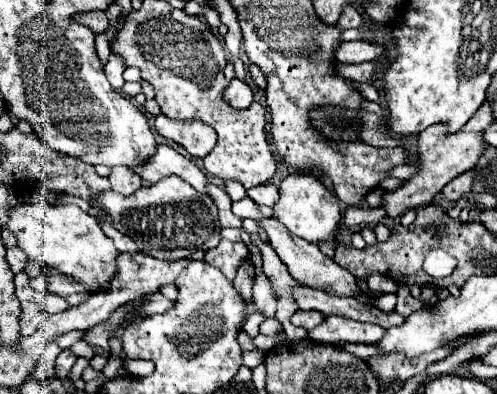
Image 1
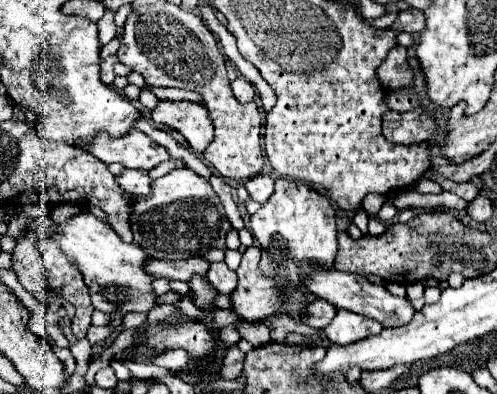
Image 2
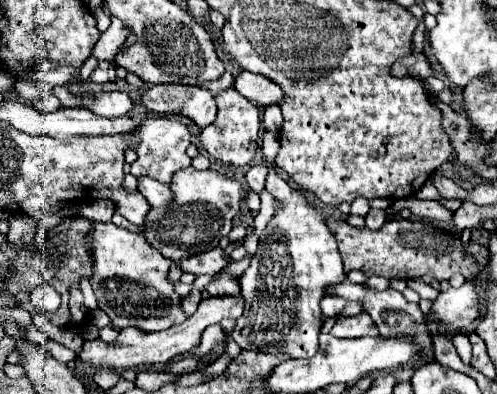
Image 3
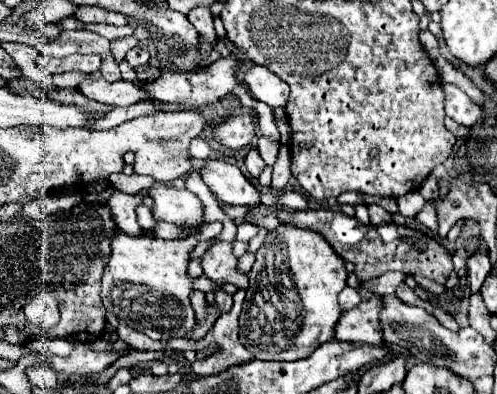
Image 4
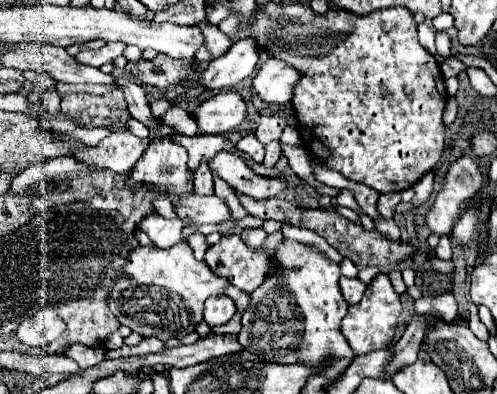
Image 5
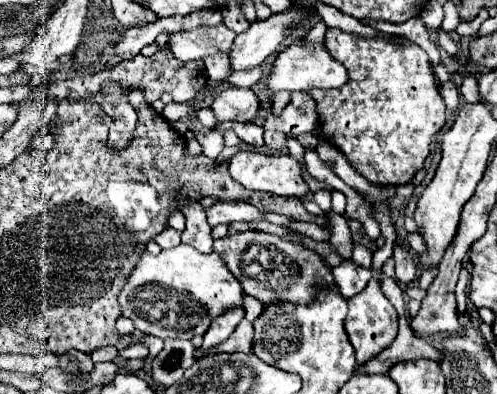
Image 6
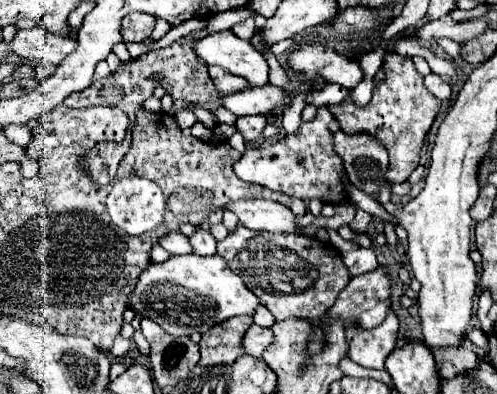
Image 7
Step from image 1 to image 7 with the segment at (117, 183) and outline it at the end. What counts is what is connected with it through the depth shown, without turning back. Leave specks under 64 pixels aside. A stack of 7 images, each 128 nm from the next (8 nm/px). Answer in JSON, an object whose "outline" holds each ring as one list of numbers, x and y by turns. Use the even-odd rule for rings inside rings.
{"outline":[[238,200,226,210,234,212,240,222,252,230,266,230,274,234,290,234,300,230,296,214,288,206,274,200]]}

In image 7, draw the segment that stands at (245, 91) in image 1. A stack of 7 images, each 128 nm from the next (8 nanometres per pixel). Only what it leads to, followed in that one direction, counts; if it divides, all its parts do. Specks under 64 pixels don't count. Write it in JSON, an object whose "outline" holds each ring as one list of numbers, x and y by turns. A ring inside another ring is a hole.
{"outline":[[304,44,288,56,288,66,298,74,304,72,306,80,312,82,318,74,326,82,334,82,346,88,356,88,364,80,364,70,358,60,342,56,320,44]]}

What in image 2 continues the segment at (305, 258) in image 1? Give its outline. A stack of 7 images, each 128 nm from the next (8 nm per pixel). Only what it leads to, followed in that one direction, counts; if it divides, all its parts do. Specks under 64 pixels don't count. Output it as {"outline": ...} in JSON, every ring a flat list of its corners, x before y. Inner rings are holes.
{"outline":[[332,270,332,272,312,272,312,276,304,276,304,282,306,282,306,288,312,294,316,294,318,298,324,298,326,302,334,304,336,308,344,308,344,310,362,314,366,318,372,318,372,320,380,322,384,328,388,328,388,326,392,326,392,328,404,326,404,324,408,324,412,320,412,316,416,312,412,308,412,304,408,302,408,298,394,296,394,294,390,294,386,290,386,286,370,284,360,274,338,272,338,270]]}

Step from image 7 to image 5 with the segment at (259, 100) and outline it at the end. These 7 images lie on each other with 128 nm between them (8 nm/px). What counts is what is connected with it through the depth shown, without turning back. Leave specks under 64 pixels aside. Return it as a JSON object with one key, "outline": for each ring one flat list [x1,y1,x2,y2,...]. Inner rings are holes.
{"outline":[[228,90,204,100,192,114,198,120,200,132,224,134,242,124,246,118,246,102,236,90]]}

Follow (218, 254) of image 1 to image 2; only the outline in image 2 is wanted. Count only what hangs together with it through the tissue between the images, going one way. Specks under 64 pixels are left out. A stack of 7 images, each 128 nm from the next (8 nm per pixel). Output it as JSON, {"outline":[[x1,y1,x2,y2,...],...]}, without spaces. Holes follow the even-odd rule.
{"outline":[[214,262,208,270,208,282,216,288,218,294,232,294,238,284,238,276,224,262]]}

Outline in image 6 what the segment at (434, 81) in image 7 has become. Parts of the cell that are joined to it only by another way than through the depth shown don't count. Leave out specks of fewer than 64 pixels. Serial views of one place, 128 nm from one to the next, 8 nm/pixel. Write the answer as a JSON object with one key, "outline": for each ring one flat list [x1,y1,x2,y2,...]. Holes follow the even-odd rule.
{"outline":[[448,80,448,82,440,84,440,96,444,98,448,110,456,110,456,106,458,106,458,88,456,88,454,82]]}

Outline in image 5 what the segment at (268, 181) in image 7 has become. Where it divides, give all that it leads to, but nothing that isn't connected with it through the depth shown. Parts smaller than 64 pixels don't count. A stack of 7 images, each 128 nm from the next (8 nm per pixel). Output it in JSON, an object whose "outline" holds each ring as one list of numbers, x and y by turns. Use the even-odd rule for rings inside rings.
{"outline":[[222,150,216,154,208,166,218,172,222,180,226,180,238,192,252,198,272,198,288,188,288,180,282,176,260,176,256,174,238,154,230,150]]}

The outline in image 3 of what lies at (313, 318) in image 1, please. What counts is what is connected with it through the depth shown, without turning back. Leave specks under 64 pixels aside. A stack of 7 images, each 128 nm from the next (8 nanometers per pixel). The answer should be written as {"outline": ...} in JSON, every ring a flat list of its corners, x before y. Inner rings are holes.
{"outline":[[324,296,324,300,320,302,320,308,324,312,324,318,328,318,328,316,340,314,346,304,348,304,348,300,344,300,340,296]]}

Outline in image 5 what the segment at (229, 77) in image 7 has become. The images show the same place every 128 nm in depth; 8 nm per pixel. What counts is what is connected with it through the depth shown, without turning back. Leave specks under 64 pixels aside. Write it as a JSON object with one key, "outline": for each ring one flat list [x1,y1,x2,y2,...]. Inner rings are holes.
{"outline":[[200,22,200,28,204,28,204,36,206,36,206,44,200,48,200,52,196,54,196,58,200,62,204,62,204,66,208,66,212,60,224,56,228,52,228,48,232,46,232,40,222,34,216,26,212,26,210,22]]}

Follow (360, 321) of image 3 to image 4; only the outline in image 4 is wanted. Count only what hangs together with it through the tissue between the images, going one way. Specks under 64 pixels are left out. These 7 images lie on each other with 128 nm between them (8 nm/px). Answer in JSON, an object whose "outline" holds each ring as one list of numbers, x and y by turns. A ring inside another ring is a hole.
{"outline":[[374,294,370,300,360,302,356,308,342,312,336,324,336,340,382,346,384,334,380,326,380,312,382,312,380,294]]}

